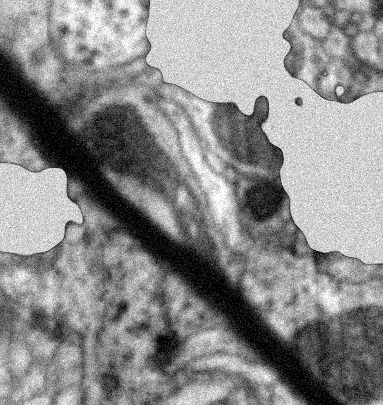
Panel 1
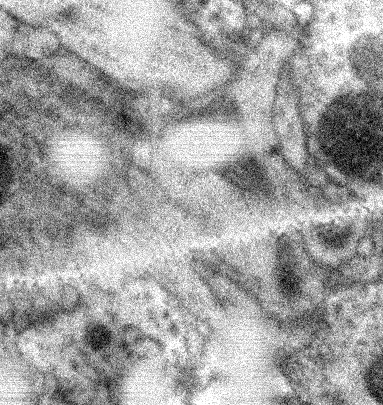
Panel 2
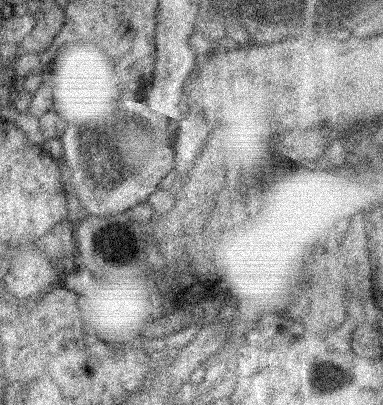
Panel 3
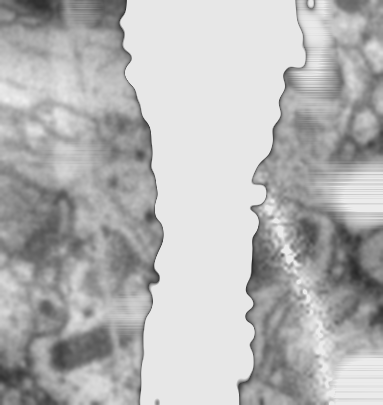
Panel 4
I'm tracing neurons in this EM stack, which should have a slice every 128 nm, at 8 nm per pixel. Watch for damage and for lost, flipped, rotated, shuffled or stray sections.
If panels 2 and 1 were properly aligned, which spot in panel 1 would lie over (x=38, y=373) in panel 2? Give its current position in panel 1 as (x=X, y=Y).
(x=13, y=301)

